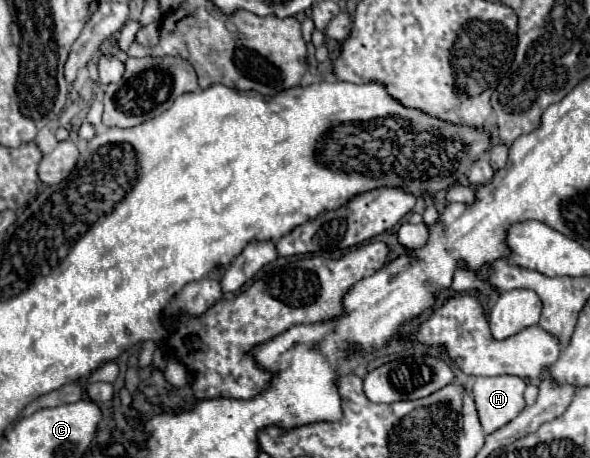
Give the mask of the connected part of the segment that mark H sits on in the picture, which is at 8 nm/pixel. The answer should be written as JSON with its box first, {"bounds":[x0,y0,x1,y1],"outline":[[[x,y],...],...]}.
{"bounds":[472,376,526,434],"outline":[[[518,376],[476,378],[472,394],[486,434],[506,426],[506,422],[514,420],[526,408],[524,388],[526,382]]]}

